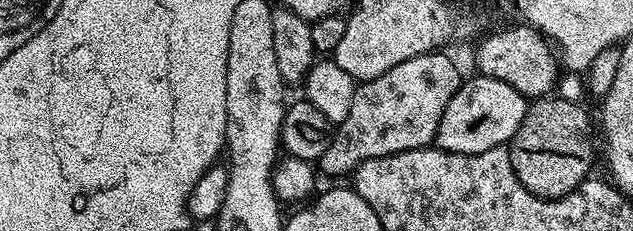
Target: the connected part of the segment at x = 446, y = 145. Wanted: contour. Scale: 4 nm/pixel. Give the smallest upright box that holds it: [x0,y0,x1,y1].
[435,73,529,155]

